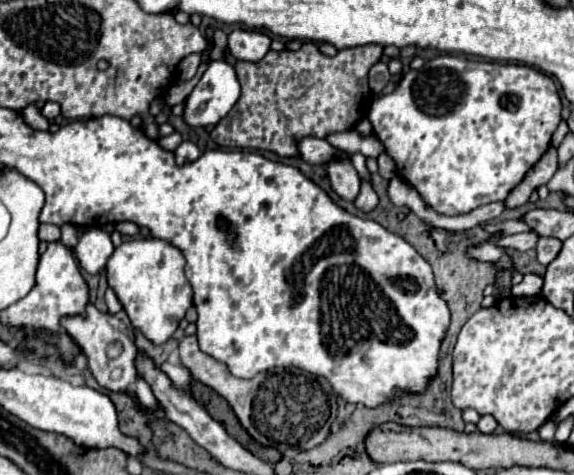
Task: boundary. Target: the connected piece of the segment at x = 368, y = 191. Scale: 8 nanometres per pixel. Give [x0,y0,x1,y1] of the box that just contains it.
[354,180,378,212]

